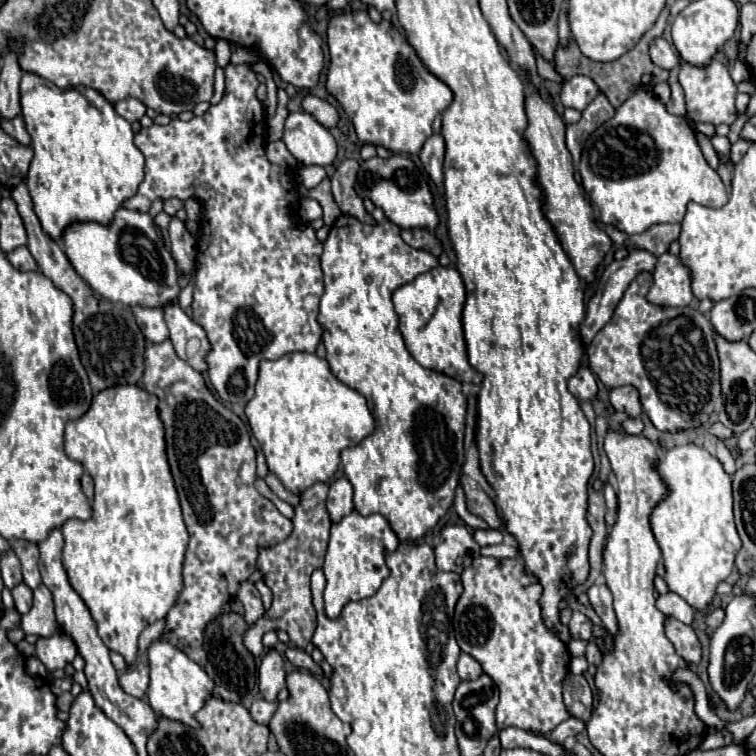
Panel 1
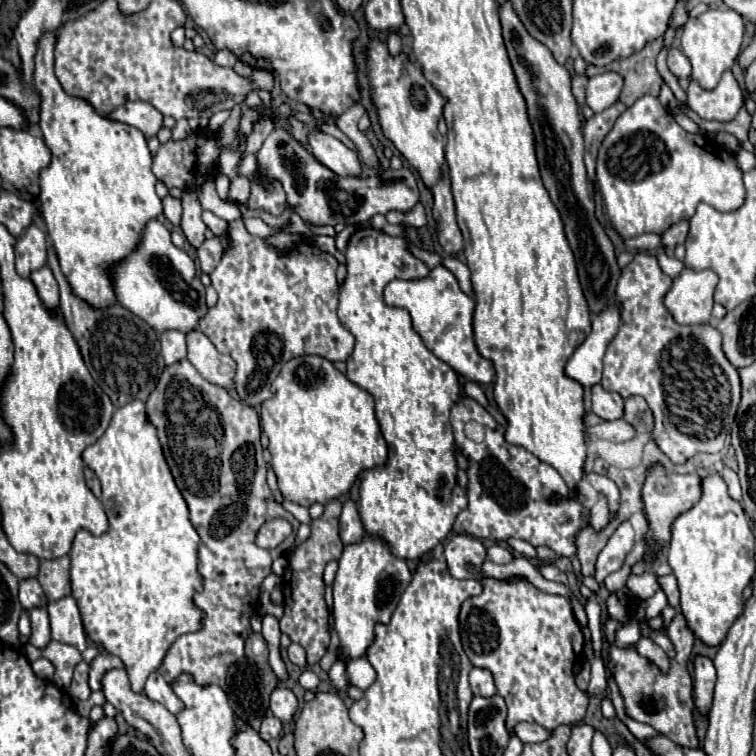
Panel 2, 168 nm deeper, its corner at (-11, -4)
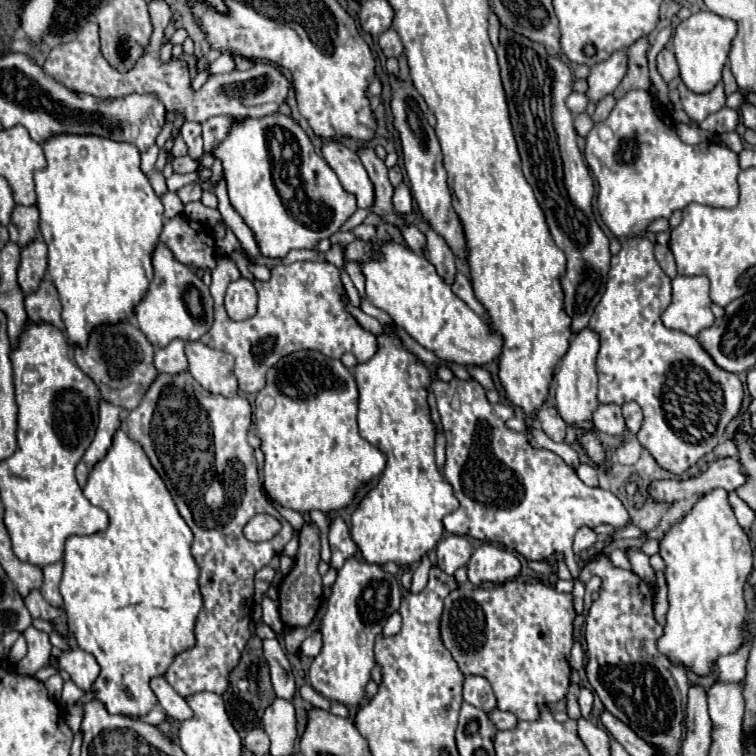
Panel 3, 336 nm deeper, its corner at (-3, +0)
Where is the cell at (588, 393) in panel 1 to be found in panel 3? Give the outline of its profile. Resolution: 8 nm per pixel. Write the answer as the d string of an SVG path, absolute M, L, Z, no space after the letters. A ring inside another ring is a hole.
M600 404L594 412L594 426L606 436L622 436L626 432L622 408L618 404Z

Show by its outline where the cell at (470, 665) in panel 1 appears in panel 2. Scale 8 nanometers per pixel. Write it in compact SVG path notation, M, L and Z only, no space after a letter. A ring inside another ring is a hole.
M472 668L470 672L470 686L476 696L492 696L496 692L492 674L484 668Z

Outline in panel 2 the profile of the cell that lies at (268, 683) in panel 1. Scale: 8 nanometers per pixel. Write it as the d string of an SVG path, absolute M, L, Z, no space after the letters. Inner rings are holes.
M284 688L284 690L274 690L272 692L270 710L276 718L280 718L282 722L288 722L288 720L292 720L296 708L298 708L298 700L296 700L292 690Z

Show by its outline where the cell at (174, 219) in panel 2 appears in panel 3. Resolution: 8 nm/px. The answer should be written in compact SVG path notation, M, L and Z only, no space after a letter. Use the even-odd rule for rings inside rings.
M152 170L152 174L150 174L150 184L152 184L152 188L154 188L154 192L158 194L158 196L162 196L168 188L166 188L166 180L164 180L164 176L162 176L162 172L160 170Z

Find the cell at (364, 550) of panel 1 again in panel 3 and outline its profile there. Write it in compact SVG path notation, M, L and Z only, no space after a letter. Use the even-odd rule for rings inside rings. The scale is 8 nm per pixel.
M354 556L338 570L328 600L328 612L322 620L322 650L312 660L308 680L316 692L324 698L356 706L366 698L366 684L376 664L374 642L382 632L390 614L400 608L400 584L394 576L386 574L380 566L358 562Z

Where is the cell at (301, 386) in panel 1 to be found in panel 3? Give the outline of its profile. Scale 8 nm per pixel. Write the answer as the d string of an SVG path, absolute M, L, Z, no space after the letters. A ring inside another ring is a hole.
M302 350L302 352L294 352L294 354L288 354L284 356L276 366L272 366L266 374L266 386L258 392L256 396L256 408L254 408L254 424L256 424L256 434L260 436L262 440L262 452L266 456L266 462L264 462L264 488L266 488L266 494L270 500L278 502L280 506L284 508L290 508L290 510L296 510L300 514L308 514L312 510L320 510L324 514L330 514L330 512L336 512L336 510L342 510L346 506L352 504L356 492L360 486L368 484L372 478L378 478L386 466L386 456L376 448L372 446L370 442L366 442L360 434L358 434L358 424L356 424L356 414L358 414L358 388L356 388L356 380L354 380L354 374L336 358L328 358L324 356L322 352L314 352L314 350Z

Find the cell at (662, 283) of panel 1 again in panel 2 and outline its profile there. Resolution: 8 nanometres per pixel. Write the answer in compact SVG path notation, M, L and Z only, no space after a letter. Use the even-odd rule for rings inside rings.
M684 268L680 276L672 280L664 304L678 324L706 324L712 312L712 294L718 284L718 276L712 270Z

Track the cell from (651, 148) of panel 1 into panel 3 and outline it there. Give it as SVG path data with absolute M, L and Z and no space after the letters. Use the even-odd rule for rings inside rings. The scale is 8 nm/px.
M646 90L626 92L616 102L610 116L592 126L586 136L584 156L598 182L596 204L602 222L618 238L644 234L656 218L670 218L674 210L682 210L690 202L714 208L734 208L738 204L738 154L718 142L702 142L698 146L684 144L676 134L670 112L664 110L664 106Z

